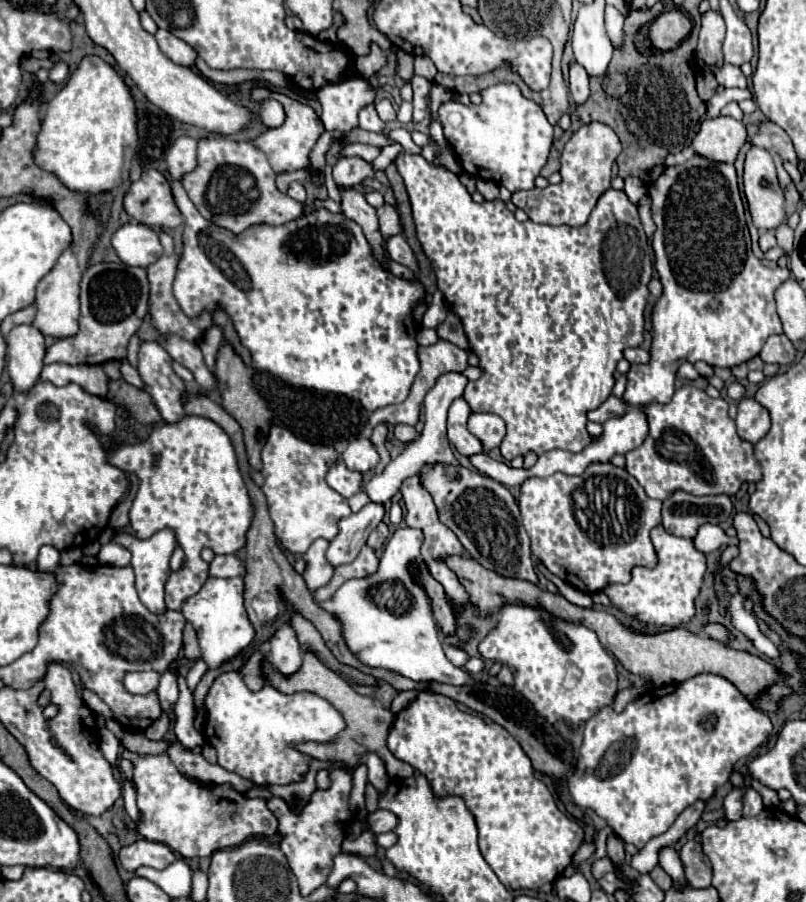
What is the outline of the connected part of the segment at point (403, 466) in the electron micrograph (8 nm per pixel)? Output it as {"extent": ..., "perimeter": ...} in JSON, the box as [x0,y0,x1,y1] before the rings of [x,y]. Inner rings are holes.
{"extent":[365,371,467,503],"perimeter":[[[455,371],[443,373],[437,379],[437,383],[425,395],[425,409],[423,409],[425,411],[425,427],[421,431],[421,437],[417,441],[409,443],[405,447],[405,451],[397,459],[393,459],[385,467],[385,471],[381,475],[375,475],[365,485],[365,493],[369,495],[371,501],[375,501],[375,503],[387,503],[387,501],[391,501],[391,497],[399,491],[403,479],[419,473],[425,463],[445,463],[445,465],[455,465],[455,467],[459,465],[459,461],[453,457],[453,451],[449,447],[449,439],[447,439],[447,431],[445,431],[445,421],[447,421],[447,409],[449,409],[451,401],[463,395],[465,385],[467,385],[467,377],[463,373],[455,373]]]}

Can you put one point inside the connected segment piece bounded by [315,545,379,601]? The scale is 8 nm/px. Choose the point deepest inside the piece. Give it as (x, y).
(366, 563)

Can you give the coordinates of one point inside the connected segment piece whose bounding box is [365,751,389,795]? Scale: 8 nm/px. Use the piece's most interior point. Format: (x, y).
(378, 778)

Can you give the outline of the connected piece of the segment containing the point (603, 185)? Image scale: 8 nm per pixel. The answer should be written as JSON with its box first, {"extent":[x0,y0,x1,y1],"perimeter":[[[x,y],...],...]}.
{"extent":[511,123,621,227],"perimeter":[[[589,123],[573,133],[561,153],[561,183],[547,185],[545,189],[535,187],[529,191],[515,191],[511,201],[515,207],[527,211],[529,219],[535,223],[581,227],[587,223],[599,197],[611,187],[611,167],[619,151],[621,143],[611,127],[603,123]]]}

